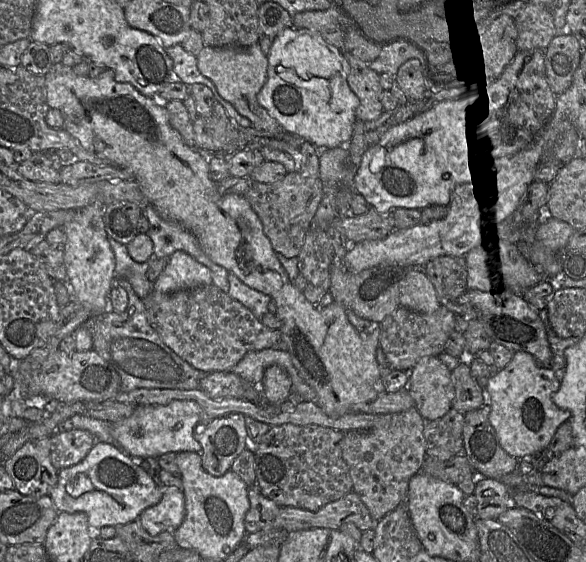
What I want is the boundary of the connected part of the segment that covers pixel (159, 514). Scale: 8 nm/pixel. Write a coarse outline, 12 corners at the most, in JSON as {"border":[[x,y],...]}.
{"border":[[164,488],[138,517],[151,535],[173,532],[185,517],[181,489]]}

